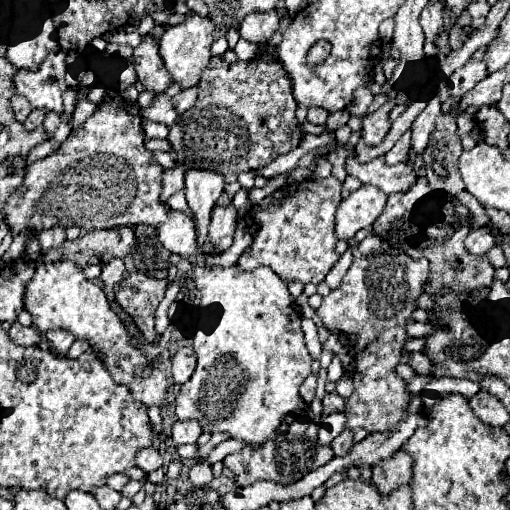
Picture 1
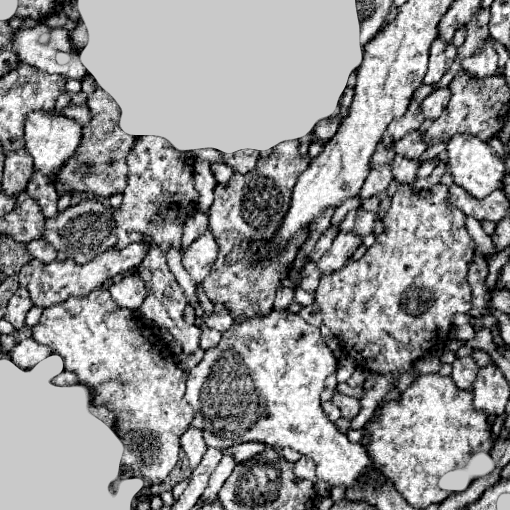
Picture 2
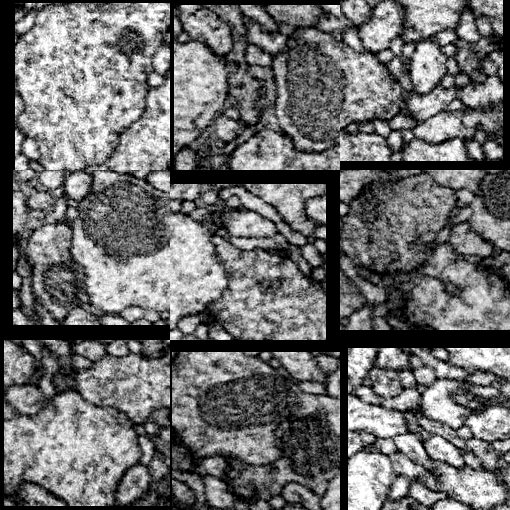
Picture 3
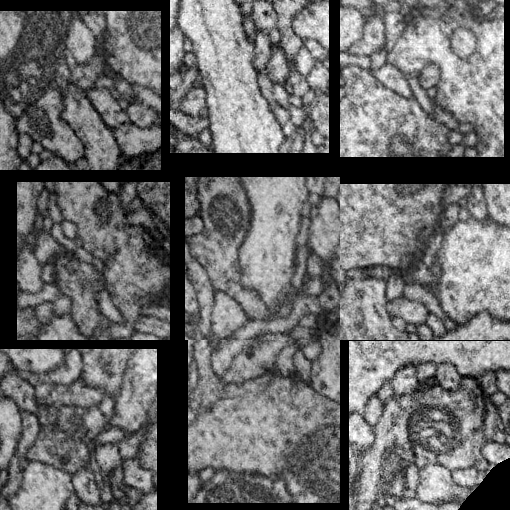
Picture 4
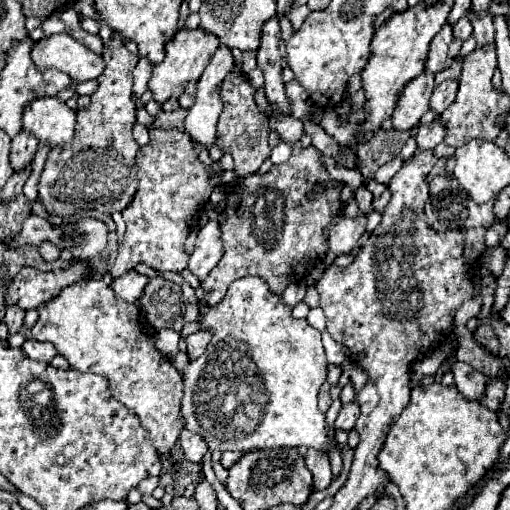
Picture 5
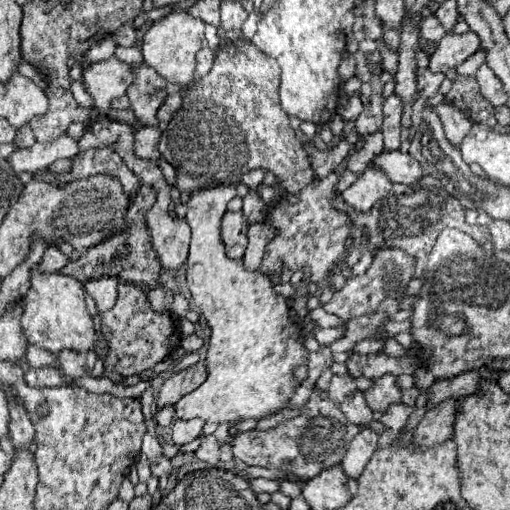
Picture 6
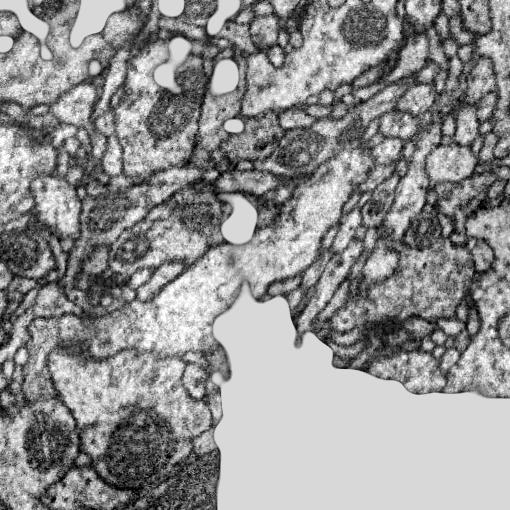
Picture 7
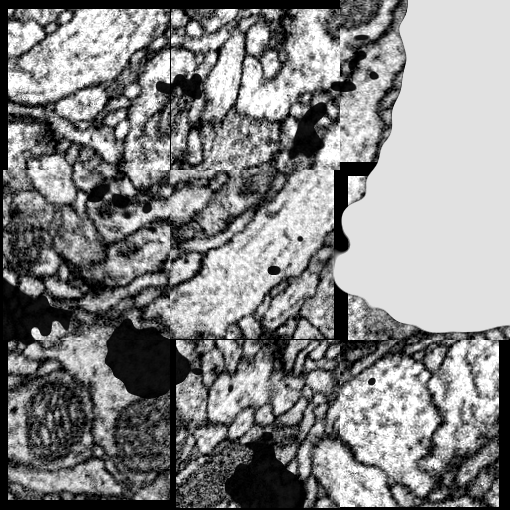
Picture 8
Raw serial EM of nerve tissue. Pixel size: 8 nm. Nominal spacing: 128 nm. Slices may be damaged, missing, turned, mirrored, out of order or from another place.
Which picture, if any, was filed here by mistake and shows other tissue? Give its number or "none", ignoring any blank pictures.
none

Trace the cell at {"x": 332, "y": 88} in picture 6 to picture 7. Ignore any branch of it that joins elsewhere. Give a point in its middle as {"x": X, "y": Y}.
{"x": 339, "y": 44}

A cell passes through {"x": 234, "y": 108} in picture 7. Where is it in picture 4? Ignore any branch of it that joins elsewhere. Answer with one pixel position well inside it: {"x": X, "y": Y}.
{"x": 103, "y": 151}

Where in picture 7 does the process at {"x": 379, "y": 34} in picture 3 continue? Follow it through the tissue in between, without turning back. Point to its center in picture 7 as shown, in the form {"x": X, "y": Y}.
{"x": 57, "y": 203}

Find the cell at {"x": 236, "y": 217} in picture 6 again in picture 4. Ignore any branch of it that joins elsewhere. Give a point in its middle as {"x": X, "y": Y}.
{"x": 228, "y": 316}

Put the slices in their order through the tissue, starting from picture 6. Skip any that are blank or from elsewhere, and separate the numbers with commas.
6, 1, 3, 5, 2, 4, 8, 7

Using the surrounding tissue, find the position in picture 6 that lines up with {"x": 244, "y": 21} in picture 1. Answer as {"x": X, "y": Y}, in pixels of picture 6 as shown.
{"x": 220, "y": 20}

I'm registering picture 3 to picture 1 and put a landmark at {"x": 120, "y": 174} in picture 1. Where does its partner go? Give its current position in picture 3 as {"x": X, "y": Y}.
{"x": 330, "y": 119}

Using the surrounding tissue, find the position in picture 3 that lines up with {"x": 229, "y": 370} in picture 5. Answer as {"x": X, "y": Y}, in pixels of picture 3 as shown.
{"x": 151, "y": 221}

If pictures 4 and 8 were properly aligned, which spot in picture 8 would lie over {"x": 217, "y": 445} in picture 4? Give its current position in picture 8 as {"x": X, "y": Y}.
{"x": 93, "y": 346}

